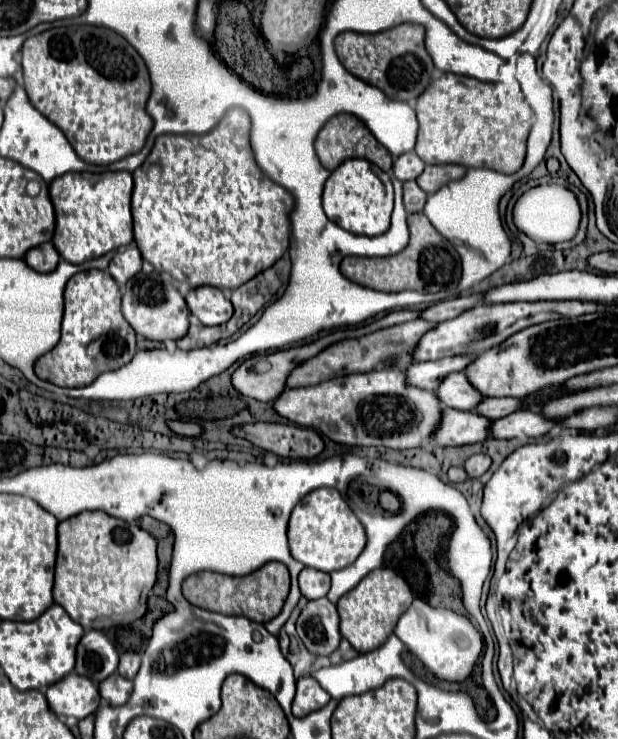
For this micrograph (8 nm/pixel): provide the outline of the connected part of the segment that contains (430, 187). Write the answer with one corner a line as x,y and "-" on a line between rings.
441,164
441,166
425,166
425,170
421,172
421,176
417,178
417,184
427,192
433,194
437,192
441,186
463,178
467,172
467,168
457,166
457,164

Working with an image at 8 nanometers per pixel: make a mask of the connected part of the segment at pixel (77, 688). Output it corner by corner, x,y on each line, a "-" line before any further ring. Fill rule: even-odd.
75,672
49,686
45,696
57,716
75,716
79,720
91,716
101,702
97,684

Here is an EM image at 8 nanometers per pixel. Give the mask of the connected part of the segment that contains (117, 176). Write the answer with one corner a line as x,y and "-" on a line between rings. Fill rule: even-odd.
69,172
55,178
49,184
49,194
57,218
53,244
61,258
71,264
83,264
91,258
101,258
105,252
129,246
133,242
131,192
131,172

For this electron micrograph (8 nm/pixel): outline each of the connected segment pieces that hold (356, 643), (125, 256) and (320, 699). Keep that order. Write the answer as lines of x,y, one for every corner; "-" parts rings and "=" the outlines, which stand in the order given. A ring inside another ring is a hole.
377,568
337,602
337,610
341,616
341,634
357,652
371,652
387,640
399,616
411,606
411,602
413,592
409,584
391,568
=
131,246
115,252
115,256
109,262
109,272
117,282
127,282
141,270
141,264
143,264
143,258
139,248
=
311,676
297,680
297,694
293,700
293,714
295,716
307,716
319,708
323,708
331,696
319,686
319,682

